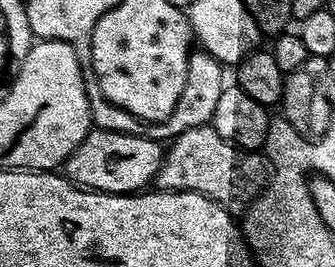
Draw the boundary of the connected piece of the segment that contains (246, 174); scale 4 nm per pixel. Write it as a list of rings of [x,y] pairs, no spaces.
[[[211,125],[186,129],[186,133],[171,140],[154,180],[155,186],[162,191],[193,191],[210,197],[234,217],[243,216],[269,182],[270,163],[259,150],[242,150],[236,144],[218,137]]]

